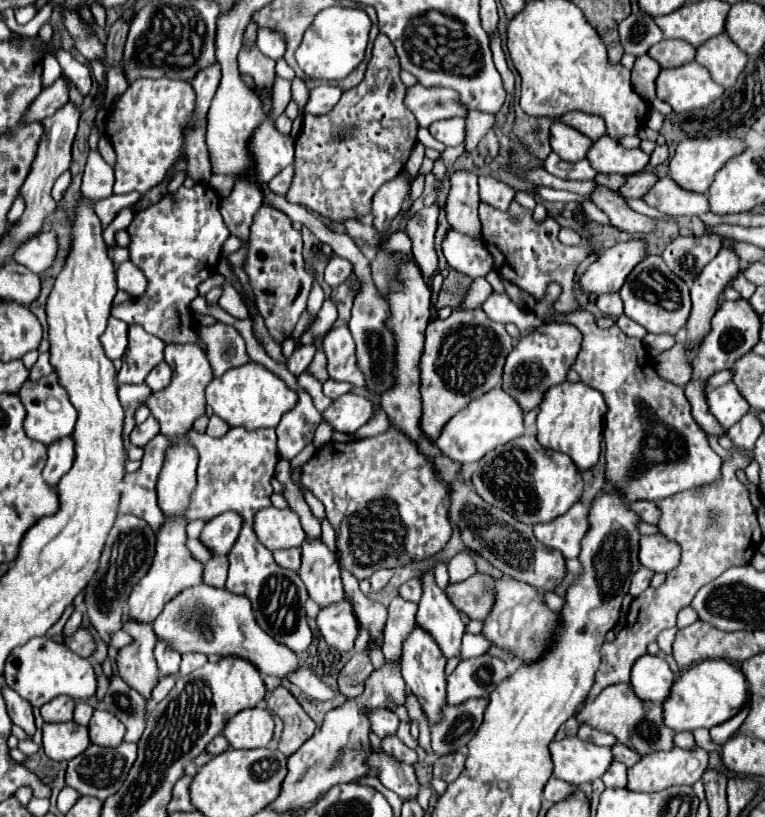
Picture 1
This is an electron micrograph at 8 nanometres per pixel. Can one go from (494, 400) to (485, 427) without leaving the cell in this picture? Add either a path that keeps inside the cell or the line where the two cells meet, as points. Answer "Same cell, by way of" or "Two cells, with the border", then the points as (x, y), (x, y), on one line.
Same cell, by way of (493, 415)

